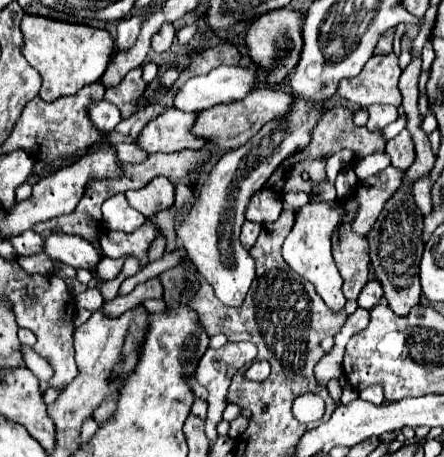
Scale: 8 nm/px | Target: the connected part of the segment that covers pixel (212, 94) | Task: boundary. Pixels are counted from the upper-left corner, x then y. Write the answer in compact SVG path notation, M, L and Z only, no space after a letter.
M250 63L248 67L226 67L220 65L216 69L212 69L208 75L198 75L198 77L190 77L184 85L178 87L176 99L174 99L174 107L180 111L204 111L210 109L214 105L220 103L232 103L236 99L242 99L244 95L248 95L258 83L258 69L254 63Z

